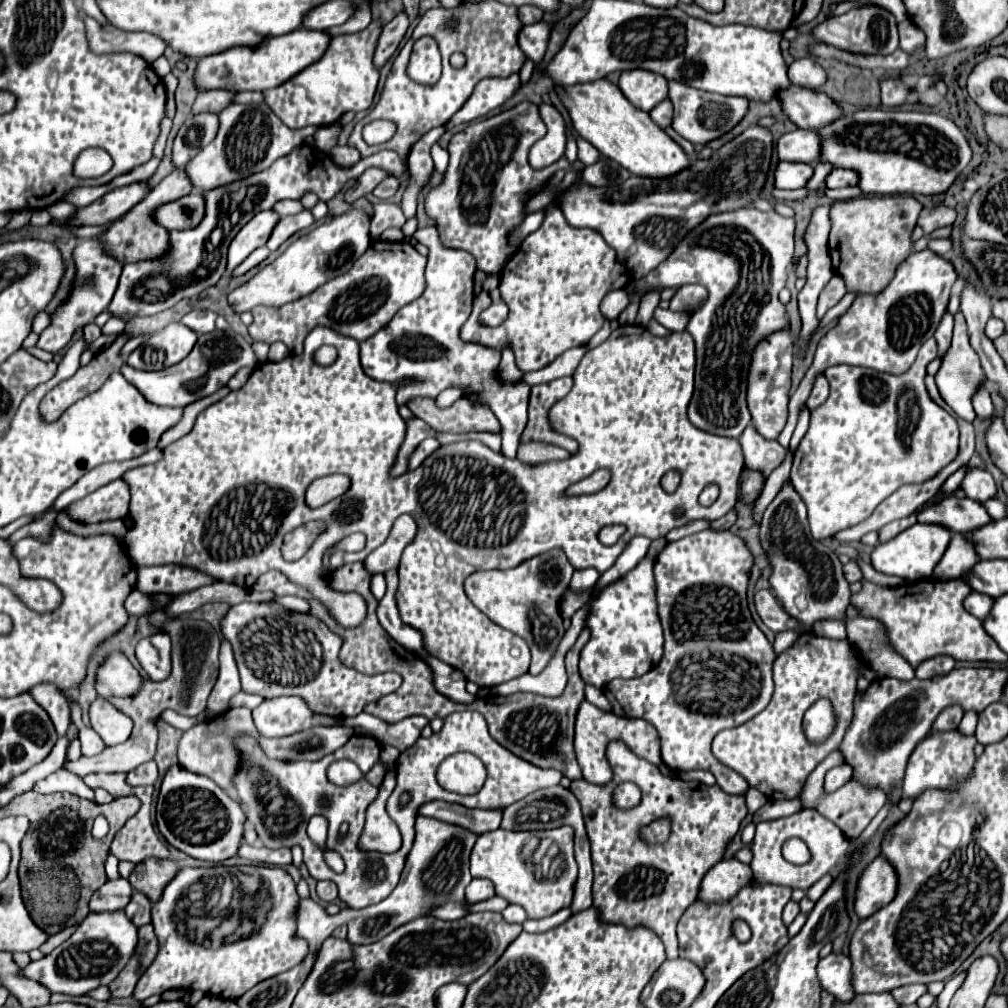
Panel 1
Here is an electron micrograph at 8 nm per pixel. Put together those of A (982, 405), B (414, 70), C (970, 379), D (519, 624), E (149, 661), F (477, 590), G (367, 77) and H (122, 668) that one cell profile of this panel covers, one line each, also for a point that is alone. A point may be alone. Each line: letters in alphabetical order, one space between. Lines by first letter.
A
B
C
D F
E
G
H

